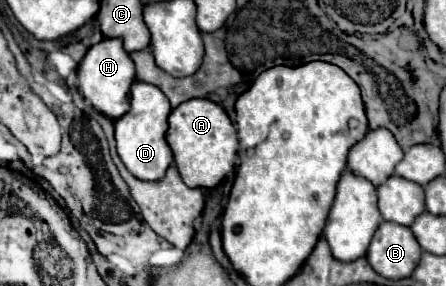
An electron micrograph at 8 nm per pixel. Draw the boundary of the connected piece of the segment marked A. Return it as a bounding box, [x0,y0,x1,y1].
[166,98,240,188]

